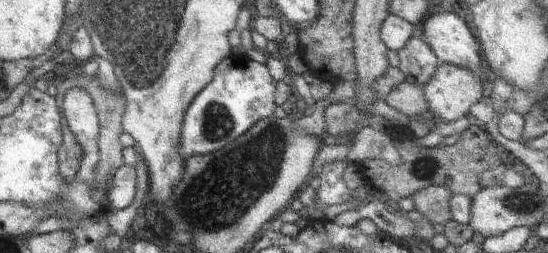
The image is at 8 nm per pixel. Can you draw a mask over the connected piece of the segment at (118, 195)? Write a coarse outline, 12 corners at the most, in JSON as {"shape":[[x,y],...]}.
{"shape":[[123,164],[107,190],[110,207],[128,208],[136,195],[135,167]]}

